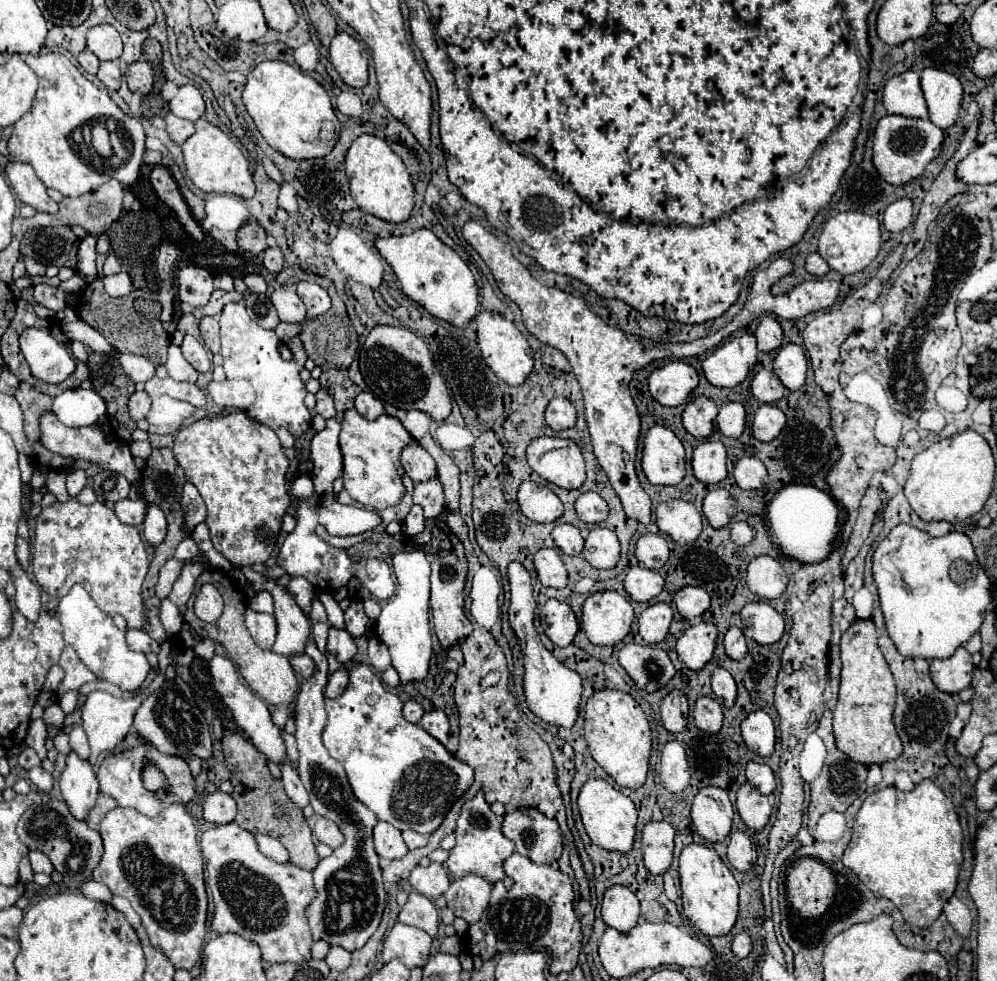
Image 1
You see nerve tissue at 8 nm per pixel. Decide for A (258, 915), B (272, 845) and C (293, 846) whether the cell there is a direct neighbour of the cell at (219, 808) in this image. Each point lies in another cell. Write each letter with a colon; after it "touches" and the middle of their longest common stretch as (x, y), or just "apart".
A: touches (225, 823)
B: apart
C: touches (236, 805)

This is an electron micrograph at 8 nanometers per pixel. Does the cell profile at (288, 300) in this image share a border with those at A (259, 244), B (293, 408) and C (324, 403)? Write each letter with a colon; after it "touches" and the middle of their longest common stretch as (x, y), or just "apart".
A: apart
B: touches (292, 322)
C: apart

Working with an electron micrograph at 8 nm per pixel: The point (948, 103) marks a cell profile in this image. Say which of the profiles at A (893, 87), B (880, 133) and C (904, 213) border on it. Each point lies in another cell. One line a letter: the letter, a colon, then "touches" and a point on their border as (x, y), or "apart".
A: touches (923, 94)
B: touches (935, 124)
C: apart

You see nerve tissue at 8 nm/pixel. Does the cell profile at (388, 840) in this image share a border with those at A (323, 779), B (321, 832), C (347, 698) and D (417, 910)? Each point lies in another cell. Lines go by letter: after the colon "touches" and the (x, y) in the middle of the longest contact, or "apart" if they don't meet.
A: touches (373, 844)
B: apart
C: touches (391, 824)
D: apart

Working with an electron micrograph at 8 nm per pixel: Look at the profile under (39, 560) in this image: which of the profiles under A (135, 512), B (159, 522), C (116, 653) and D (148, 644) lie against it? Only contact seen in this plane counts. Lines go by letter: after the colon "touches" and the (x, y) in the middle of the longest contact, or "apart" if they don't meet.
A: touches (122, 521)
B: touches (142, 536)
C: touches (91, 597)
D: touches (136, 629)

